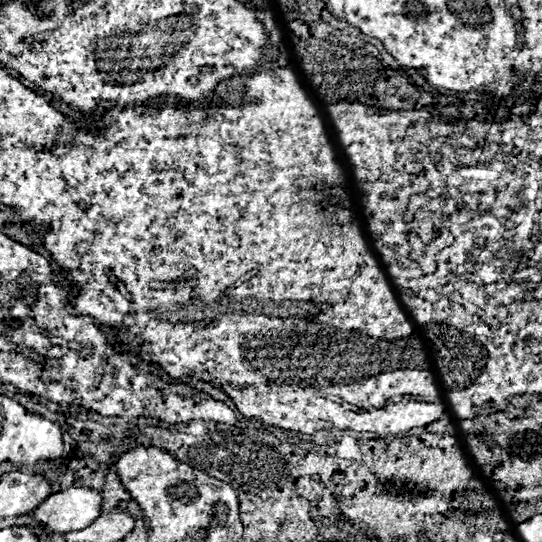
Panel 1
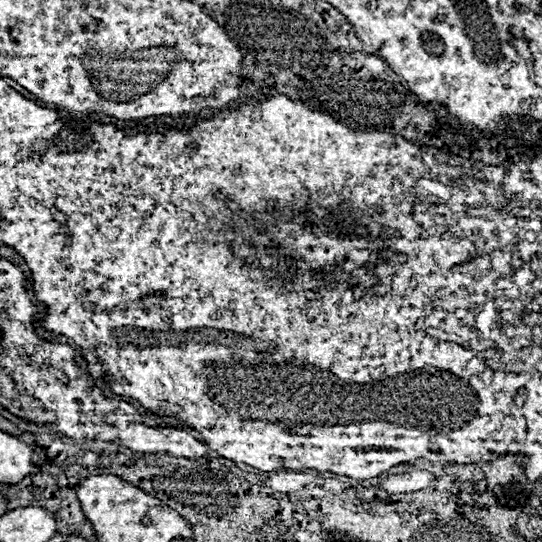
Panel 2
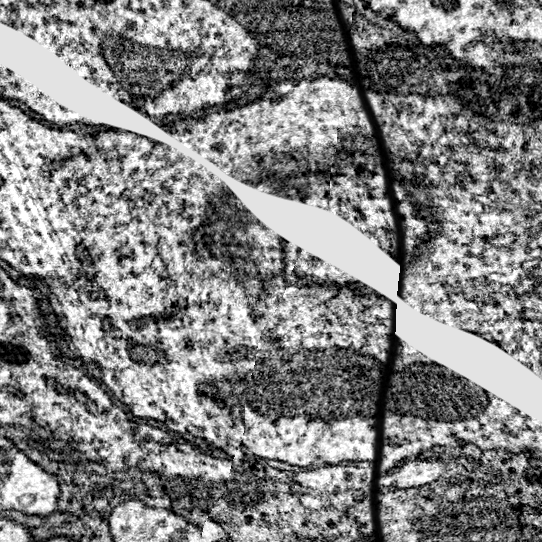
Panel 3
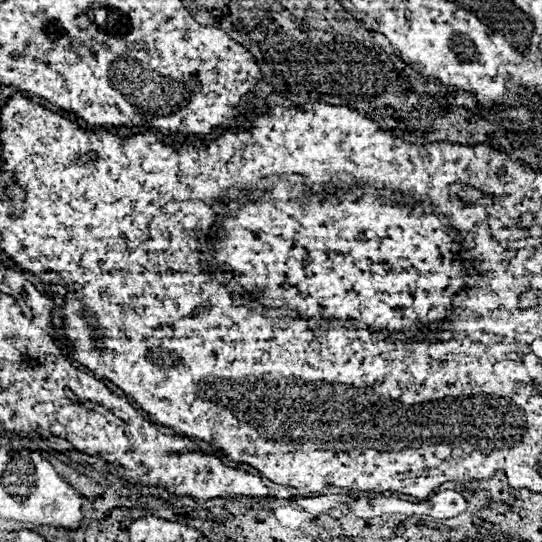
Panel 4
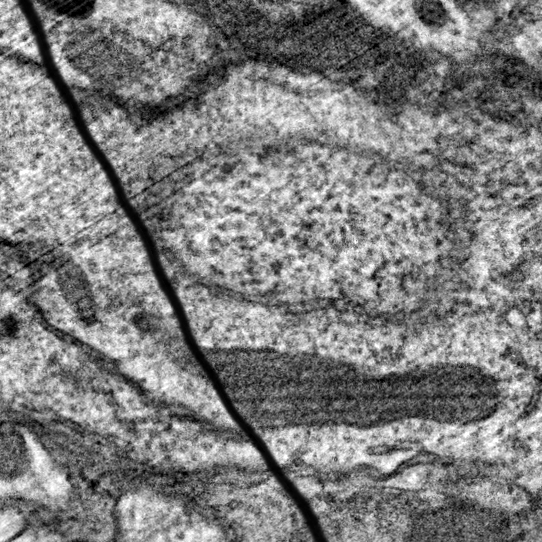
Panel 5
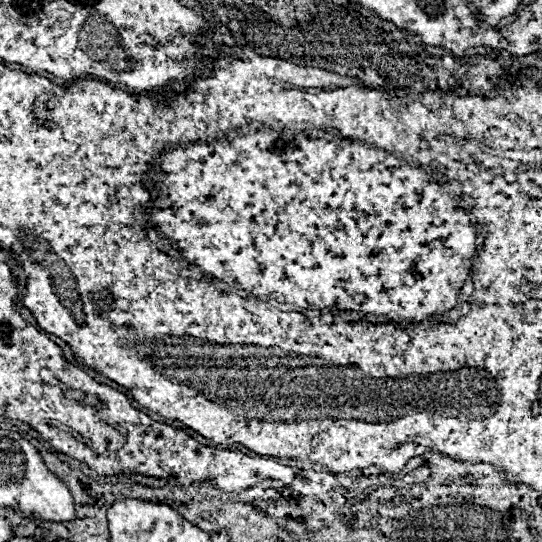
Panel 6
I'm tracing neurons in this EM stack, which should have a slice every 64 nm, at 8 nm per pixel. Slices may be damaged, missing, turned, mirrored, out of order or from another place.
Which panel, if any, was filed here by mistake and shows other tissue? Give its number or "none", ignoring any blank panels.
none

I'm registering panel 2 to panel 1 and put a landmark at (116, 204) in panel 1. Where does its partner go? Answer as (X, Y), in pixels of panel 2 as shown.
(101, 225)

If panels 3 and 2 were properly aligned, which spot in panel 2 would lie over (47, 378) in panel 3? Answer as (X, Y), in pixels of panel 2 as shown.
(18, 356)

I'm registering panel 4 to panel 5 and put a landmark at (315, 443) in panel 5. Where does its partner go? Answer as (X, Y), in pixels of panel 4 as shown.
(345, 469)

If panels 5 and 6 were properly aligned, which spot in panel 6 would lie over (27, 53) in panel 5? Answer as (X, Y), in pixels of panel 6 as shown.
(12, 61)

